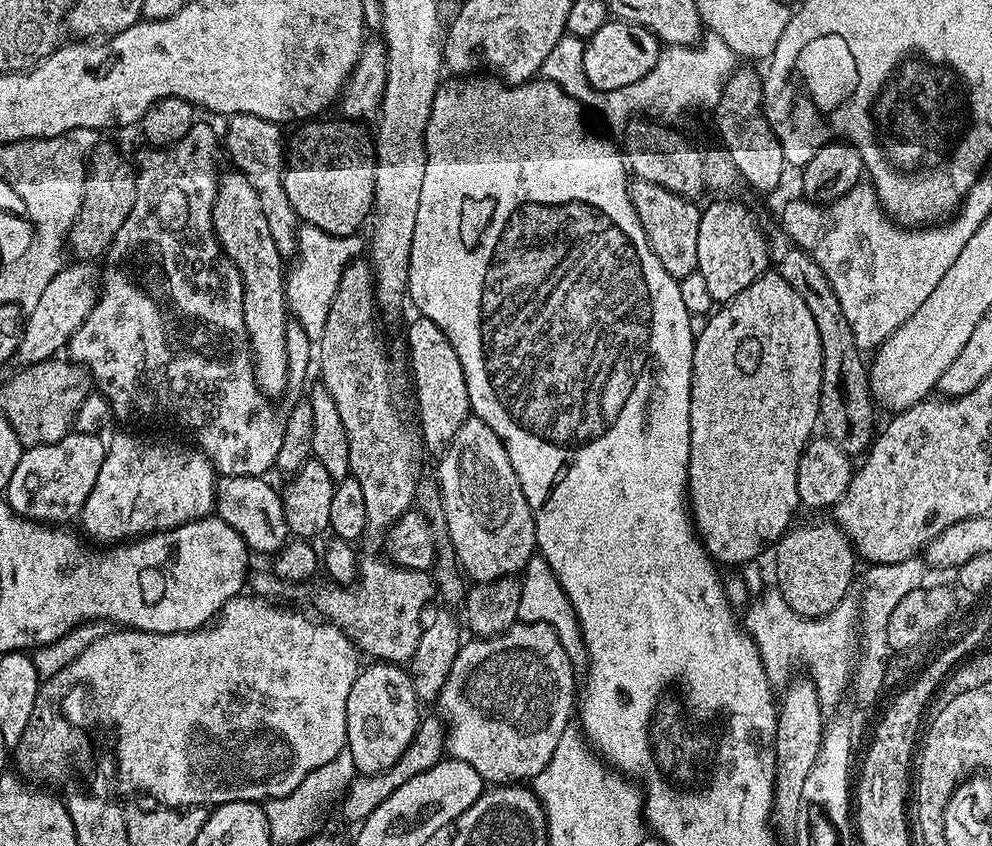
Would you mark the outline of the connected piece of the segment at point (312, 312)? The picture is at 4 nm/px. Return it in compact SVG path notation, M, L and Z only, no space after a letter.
M304 226L298 232L298 259L296 265L289 267L286 272L286 297L291 315L300 323L299 327L309 340L319 341L326 314L330 314L330 306L336 297L338 284L344 273L344 267L365 251L366 244L360 241L359 235L331 236L321 228Z

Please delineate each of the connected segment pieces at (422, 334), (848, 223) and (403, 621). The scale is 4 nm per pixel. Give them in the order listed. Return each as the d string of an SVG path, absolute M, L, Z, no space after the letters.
M417 315L416 320L408 324L408 360L412 363L412 384L416 387L416 408L420 411L420 424L418 423L418 435L423 447L433 452L436 458L444 455L444 451L454 442L454 436L458 430L470 418L472 407L466 390L466 378L462 374L462 362L458 362L458 354L454 346L450 346L450 338L430 322L430 318Z
M859 190L827 210L788 206L782 212L782 236L822 274L830 294L838 302L850 326L850 338L861 350L871 349L884 332L906 322L938 290L949 268L958 266L969 246L960 234L924 238L921 244L895 244L880 233L881 221L874 211L873 198Z
M380 556L359 561L360 575L351 586L341 586L335 582L325 583L325 588L320 588L313 594L312 604L327 623L341 628L365 657L368 655L372 656L368 658L375 658L386 664L404 666L411 661L414 650L418 650L418 640L424 633L424 614L433 603L431 600L432 592L434 596L434 580L428 572L399 568L391 559Z

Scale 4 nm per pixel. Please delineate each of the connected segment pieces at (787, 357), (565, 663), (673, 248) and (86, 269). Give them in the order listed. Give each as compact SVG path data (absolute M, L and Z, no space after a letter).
M773 270L764 276L750 290L742 290L738 298L721 303L720 309L699 329L696 345L692 351L692 373L688 375L690 391L688 394L688 450L684 459L684 479L682 481L682 508L686 510L687 527L695 547L703 556L714 561L715 565L743 564L747 565L767 544L772 544L784 528L792 524L796 516L796 500L798 504L798 480L792 476L792 468L788 465L791 448L807 434L820 412L820 403L826 400L824 383L824 355L822 354L822 330L818 330L818 321L810 311L802 290L794 286L794 282L783 271Z
M517 622L512 625L510 630L506 630L500 636L472 638L469 641L469 644L468 641L461 643L458 650L458 658L454 658L454 666L450 666L450 674L446 678L446 686L442 686L438 701L438 707L440 707L441 712L439 712L439 715L446 725L447 755L451 759L466 762L466 766L474 766L474 770L478 770L481 778L492 786L535 781L536 776L542 774L542 770L546 770L550 758L554 758L554 750L558 750L558 738L562 738L564 731L573 723L574 705L578 700L577 669L574 667L571 658L566 654L558 634L548 624L522 624Z
M645 187L643 191L638 196L638 207L646 222L646 234L650 234L650 242L654 242L658 254L662 254L662 262L670 266L670 274L674 274L674 278L682 282L696 279L704 271L701 213L686 202L678 202L678 198L670 198L670 194L657 188Z
M72 262L61 268L54 278L50 278L46 290L42 291L42 298L38 306L34 306L27 313L20 333L20 345L16 347L15 363L20 366L51 360L56 352L67 345L68 340L86 322L86 318L100 298L102 287L102 272L92 262Z

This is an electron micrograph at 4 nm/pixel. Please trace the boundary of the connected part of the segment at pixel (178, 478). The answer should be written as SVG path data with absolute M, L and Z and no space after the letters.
M120 432L112 441L109 439L104 450L102 470L98 470L94 490L90 490L78 517L78 523L84 527L83 535L93 536L104 543L104 546L116 546L129 538L165 532L191 520L213 515L218 473L205 452L201 452L199 447L191 447L187 448L184 444L163 444L160 440L143 440L132 432Z

